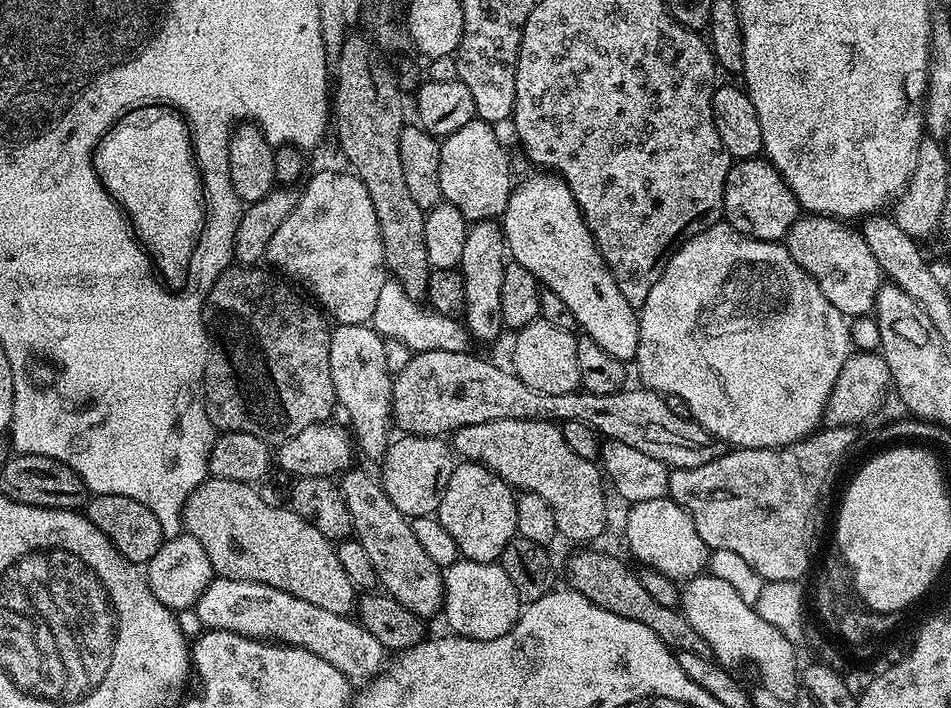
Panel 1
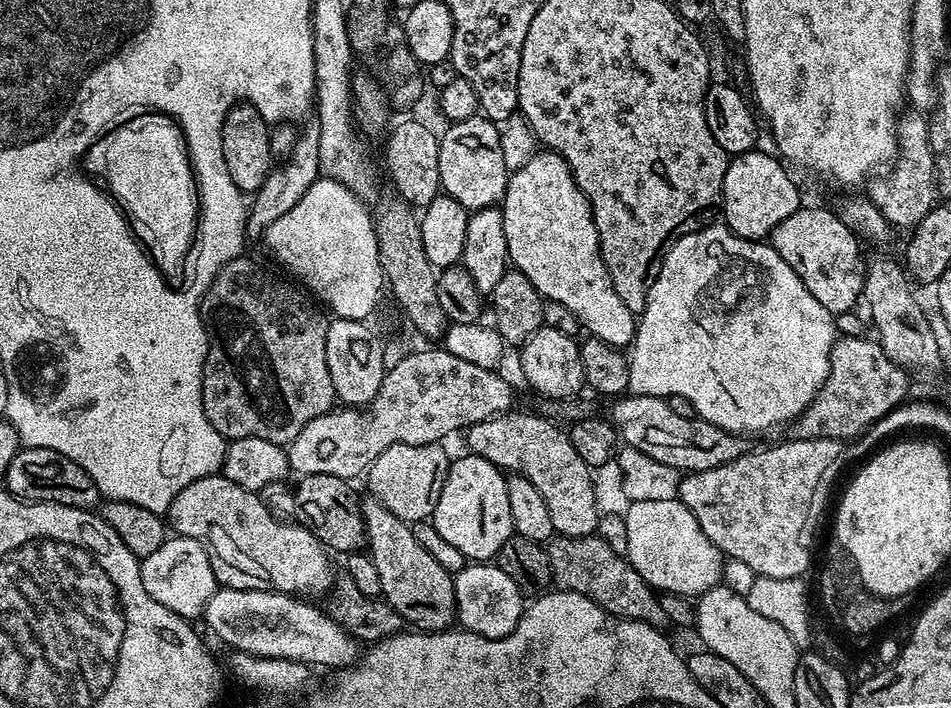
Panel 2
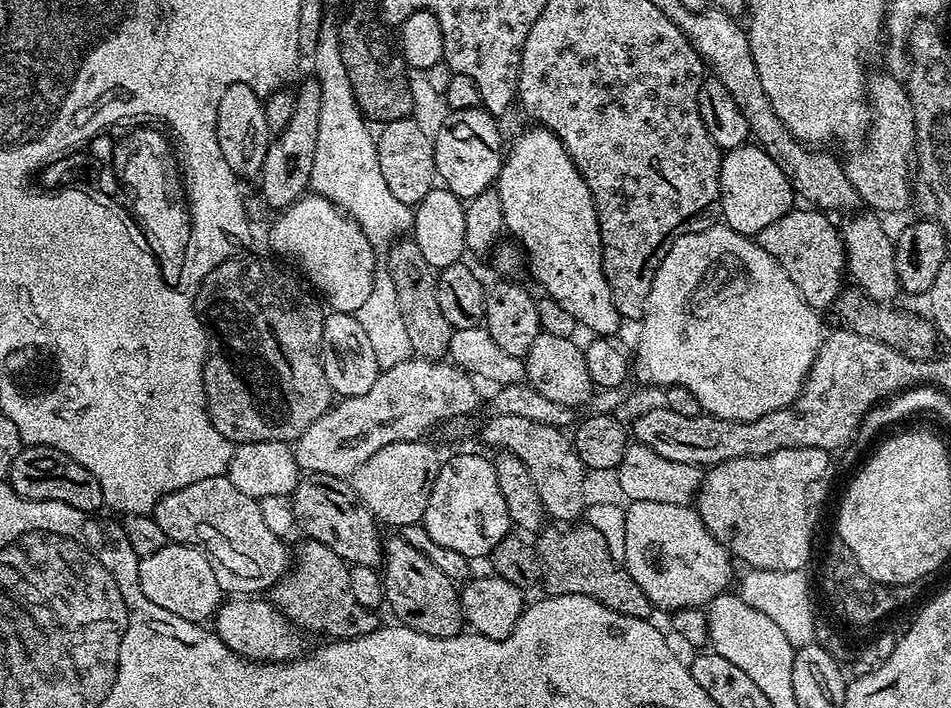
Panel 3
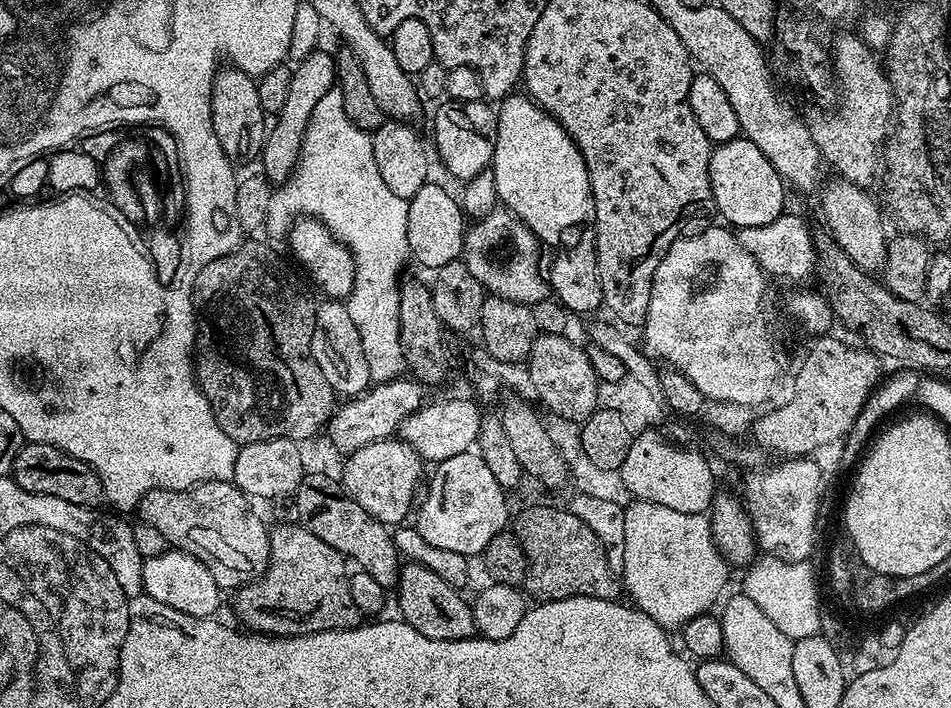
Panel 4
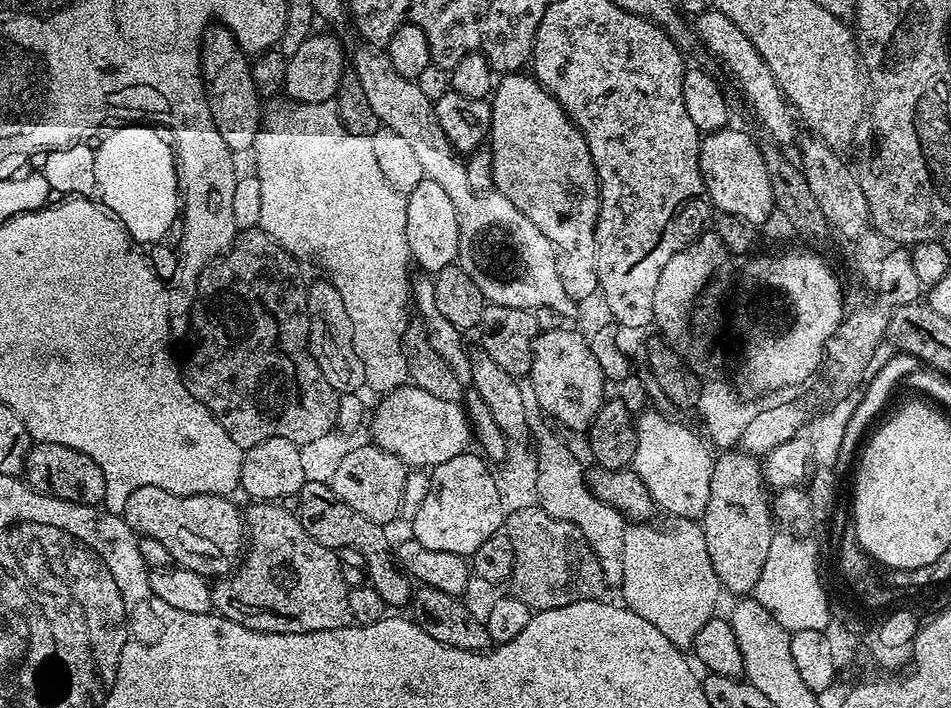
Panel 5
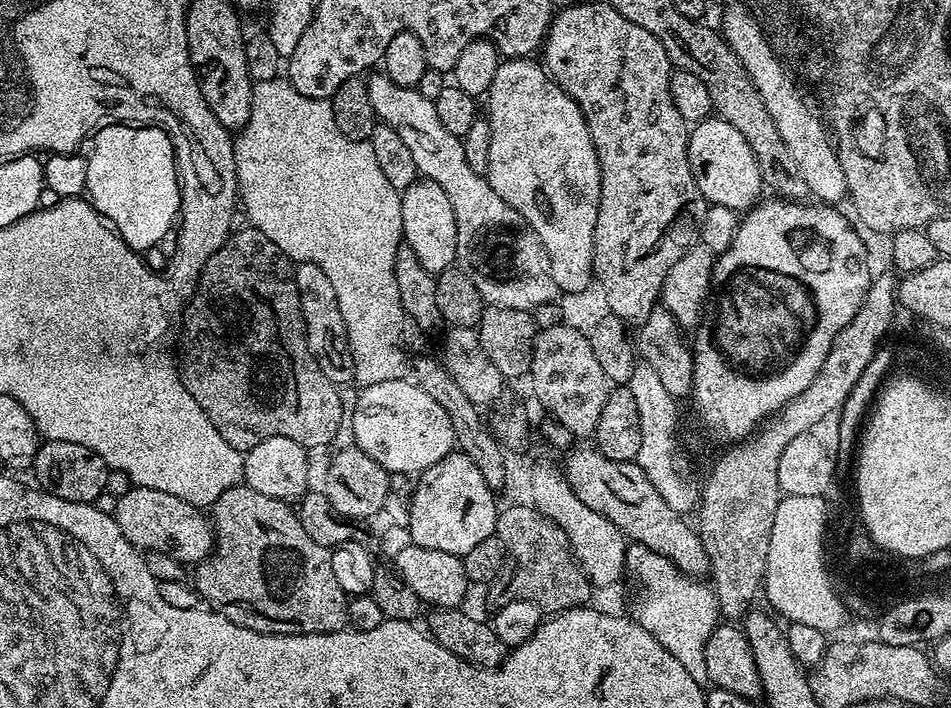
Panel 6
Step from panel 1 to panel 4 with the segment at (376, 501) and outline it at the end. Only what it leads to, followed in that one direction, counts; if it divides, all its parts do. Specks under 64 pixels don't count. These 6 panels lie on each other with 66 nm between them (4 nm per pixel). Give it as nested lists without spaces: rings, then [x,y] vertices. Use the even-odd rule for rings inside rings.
[[[405,563],[400,570],[400,581],[394,589],[394,604],[400,607],[399,619],[414,626],[418,634],[426,634],[431,640],[471,640],[477,635],[472,617],[471,603],[463,600],[461,589],[442,582],[434,570],[426,570],[421,564]]]

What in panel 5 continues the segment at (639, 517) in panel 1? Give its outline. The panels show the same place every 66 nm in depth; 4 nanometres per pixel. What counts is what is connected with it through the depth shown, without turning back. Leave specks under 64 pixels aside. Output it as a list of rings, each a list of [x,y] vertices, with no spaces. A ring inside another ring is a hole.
[[[680,517],[668,523],[658,526],[656,522],[634,522],[627,527],[621,601],[684,650],[691,647],[698,631],[715,615],[722,589],[706,549],[703,527],[695,520]]]

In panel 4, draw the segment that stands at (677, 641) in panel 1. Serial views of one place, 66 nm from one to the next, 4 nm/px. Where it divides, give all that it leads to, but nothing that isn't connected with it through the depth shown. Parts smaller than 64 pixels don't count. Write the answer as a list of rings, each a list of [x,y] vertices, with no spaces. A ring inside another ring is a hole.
[[[567,507],[528,508],[517,520],[515,517],[514,531],[520,537],[523,551],[532,550],[534,546],[530,546],[530,542],[540,540],[540,562],[550,558],[550,586],[540,586],[544,601],[574,598],[576,590],[586,590],[586,596],[599,600],[616,600],[619,592],[621,594],[621,581],[617,573],[612,572],[607,552],[598,535]]]

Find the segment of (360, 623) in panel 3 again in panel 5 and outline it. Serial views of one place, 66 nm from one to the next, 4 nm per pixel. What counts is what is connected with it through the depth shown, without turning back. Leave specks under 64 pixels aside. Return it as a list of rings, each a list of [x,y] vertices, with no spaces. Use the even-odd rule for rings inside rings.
[[[256,502],[251,506],[253,508],[246,512],[250,547],[235,571],[219,577],[211,585],[212,608],[230,622],[255,632],[306,634],[349,627],[353,623],[348,601],[350,584],[344,581],[344,568],[336,557],[339,555],[333,549],[322,546],[322,542],[310,538],[310,534],[302,530],[302,522],[295,511],[288,509],[287,512],[276,502]]]

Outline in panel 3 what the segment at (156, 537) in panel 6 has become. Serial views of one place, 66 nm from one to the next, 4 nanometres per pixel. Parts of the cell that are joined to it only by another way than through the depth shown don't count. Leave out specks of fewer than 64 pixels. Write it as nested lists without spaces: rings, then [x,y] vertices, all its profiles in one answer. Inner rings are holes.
[[[227,475],[215,476],[214,478],[202,478],[198,482],[194,482],[190,486],[182,486],[182,490],[174,490],[167,492],[166,495],[160,499],[151,510],[150,515],[158,522],[162,528],[165,538],[168,542],[173,544],[189,544],[191,548],[198,548],[205,556],[208,557],[210,566],[214,570],[214,578],[218,578],[218,586],[221,593],[224,594],[264,594],[272,589],[279,580],[284,577],[284,573],[290,568],[290,548],[280,541],[280,536],[274,529],[268,525],[268,520],[264,517],[264,512],[260,509],[261,501],[255,496],[247,496],[242,494],[242,490],[238,490],[238,486],[234,486],[234,482],[230,482]]]

